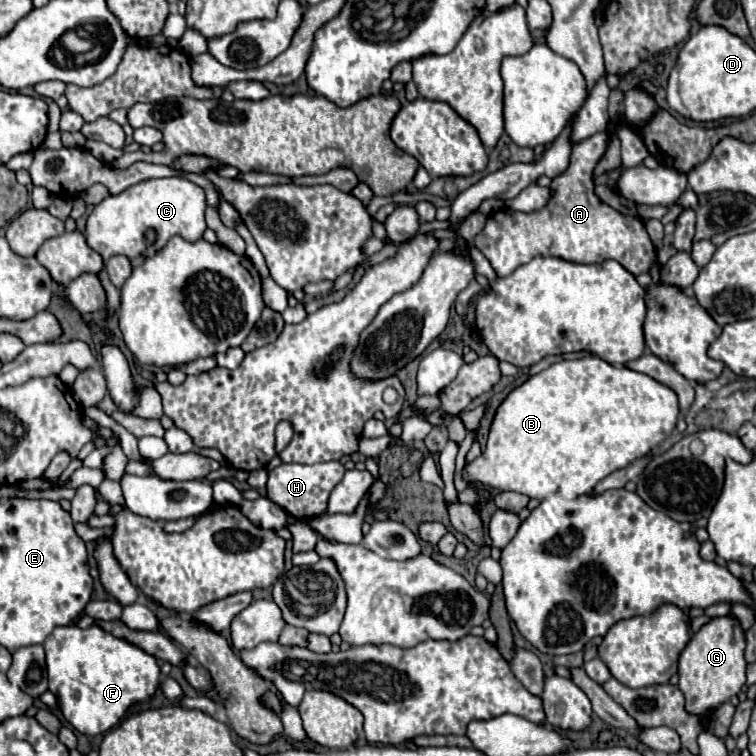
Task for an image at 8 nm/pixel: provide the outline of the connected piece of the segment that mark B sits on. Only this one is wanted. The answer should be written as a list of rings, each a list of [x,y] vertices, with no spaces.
[[[596,356],[562,360],[528,378],[522,386],[508,394],[494,416],[486,450],[480,458],[462,468],[462,480],[496,490],[520,492],[538,500],[558,494],[562,486],[574,496],[582,496],[608,474],[644,458],[650,450],[664,442],[676,428],[678,414],[680,408],[676,392],[646,374],[632,372],[624,366],[610,366]]]

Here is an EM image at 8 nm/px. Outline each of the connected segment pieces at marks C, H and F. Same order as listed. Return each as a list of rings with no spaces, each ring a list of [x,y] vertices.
[[[180,176],[144,180],[120,192],[118,196],[106,196],[88,216],[84,234],[88,246],[102,254],[104,260],[116,254],[132,260],[136,256],[156,254],[172,236],[182,236],[188,242],[200,240],[206,230],[204,210],[204,190],[194,182]]]
[[[330,460],[330,462],[320,462],[314,466],[304,466],[304,464],[280,464],[274,468],[268,476],[268,498],[282,506],[286,512],[290,512],[294,518],[304,520],[312,516],[322,516],[326,514],[326,502],[332,492],[332,488],[340,482],[344,474],[344,466],[340,460]]]
[[[58,626],[44,640],[44,650],[50,692],[56,696],[64,718],[86,736],[114,728],[132,704],[148,700],[160,686],[160,670],[154,656],[98,626],[84,630]]]

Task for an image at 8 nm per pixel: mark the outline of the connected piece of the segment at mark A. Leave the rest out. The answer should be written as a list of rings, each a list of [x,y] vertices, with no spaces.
[[[588,140],[572,148],[570,166],[562,176],[552,180],[552,198],[542,210],[524,214],[504,208],[486,220],[484,230],[474,238],[474,246],[490,260],[498,276],[510,276],[518,266],[530,262],[538,254],[578,264],[616,260],[636,276],[650,272],[656,262],[656,250],[644,222],[634,216],[620,214],[594,194],[594,184],[586,180],[586,154]]]

